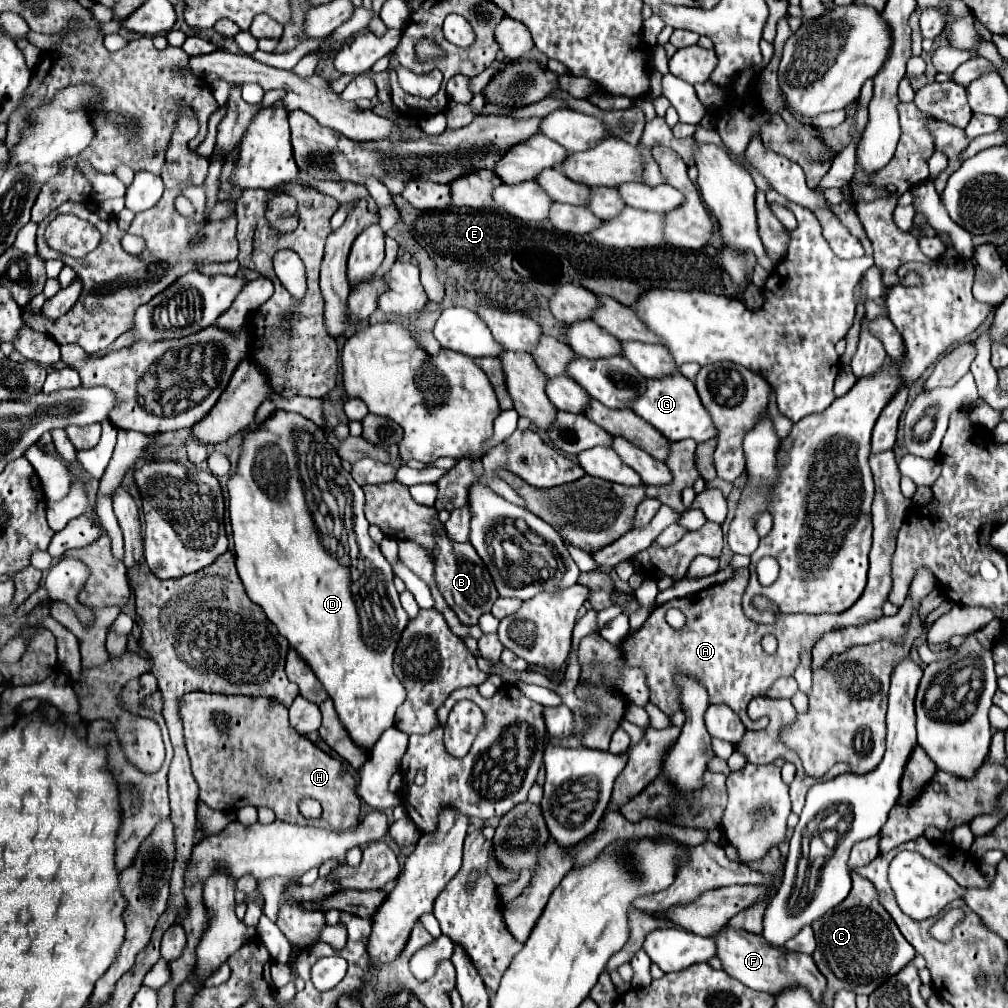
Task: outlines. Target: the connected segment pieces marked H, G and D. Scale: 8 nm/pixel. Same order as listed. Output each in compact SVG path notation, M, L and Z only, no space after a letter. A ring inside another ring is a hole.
M188 692L180 700L180 714L184 722L186 750L192 762L192 774L200 786L198 800L208 808L218 812L236 812L240 804L250 804L254 808L266 806L276 814L276 820L290 822L298 826L316 826L330 830L346 830L359 824L360 798L354 794L356 782L342 764L318 746L314 746L306 736L298 734L288 722L288 708L276 700L264 696L228 696L228 694L208 694L208 692ZM302 798L314 798L322 804L320 818L306 818L298 810Z
M674 372L672 376L664 376L664 378L646 380L646 392L630 400L630 410L636 412L640 418L644 418L648 424L652 424L656 430L660 430L672 442L692 438L700 444L710 438L716 438L716 428L708 412L702 408L694 382L684 378L680 372Z
M276 410L272 414L272 418L268 418L264 424L260 424L258 428L254 428L252 432L246 434L244 442L242 442L242 456L238 460L238 468L236 468L236 474L232 474L232 478L228 480L228 498L230 498L230 524L232 524L232 532L234 532L234 554L236 554L236 568L238 568L238 574L242 578L242 584L246 588L246 594L250 596L252 602L256 602L266 618L278 628L278 632L290 642L290 648L294 648L300 658L310 666L310 670L316 674L316 678L322 682L322 686L326 688L326 692L330 694L330 698L334 700L334 706L336 706L336 712L340 716L340 720L344 722L348 734L352 736L352 740L358 744L358 746L364 746L366 750L370 750L374 746L374 742L380 738L380 734L390 728L394 724L394 712L396 708L404 702L406 698L406 692L402 688L402 684L398 682L396 674L394 674L394 650L398 646L398 640L402 636L402 630L406 628L406 624L410 622L408 614L404 612L404 608L400 606L400 600L398 600L398 592L394 588L394 574L392 574L392 568L388 564L388 560L382 556L380 548L370 540L368 536L368 520L364 518L364 492L362 488L353 480L353 478L342 468L340 464L340 458L338 454L334 452L334 448L326 442L324 434L322 434L322 428L318 426L316 430L316 424L306 420L304 416L300 414L294 414L294 412L284 412L284 410ZM328 492L328 500L334 500L334 502L314 502L310 504L306 500L306 494L326 494ZM358 552L356 558L352 558L352 554Z

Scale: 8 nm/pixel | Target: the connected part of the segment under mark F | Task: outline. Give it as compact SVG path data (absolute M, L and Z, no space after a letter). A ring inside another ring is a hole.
M724 926L712 938L714 938L716 948L718 948L716 956L722 962L722 970L726 974L730 974L732 978L740 980L742 984L746 984L748 988L778 994L780 990L784 990L788 986L802 984L810 990L814 1000L822 1002L822 992L826 988L826 978L822 976L818 966L812 962L812 956L796 954L796 952L790 952L790 950L784 952L782 948L766 942L766 938L762 934L750 934L746 930L738 930L738 928L732 928L732 926Z

